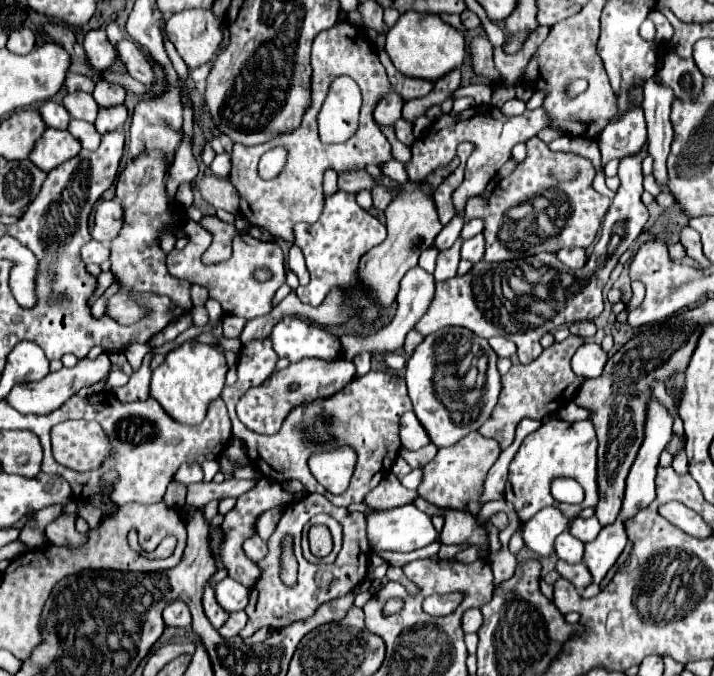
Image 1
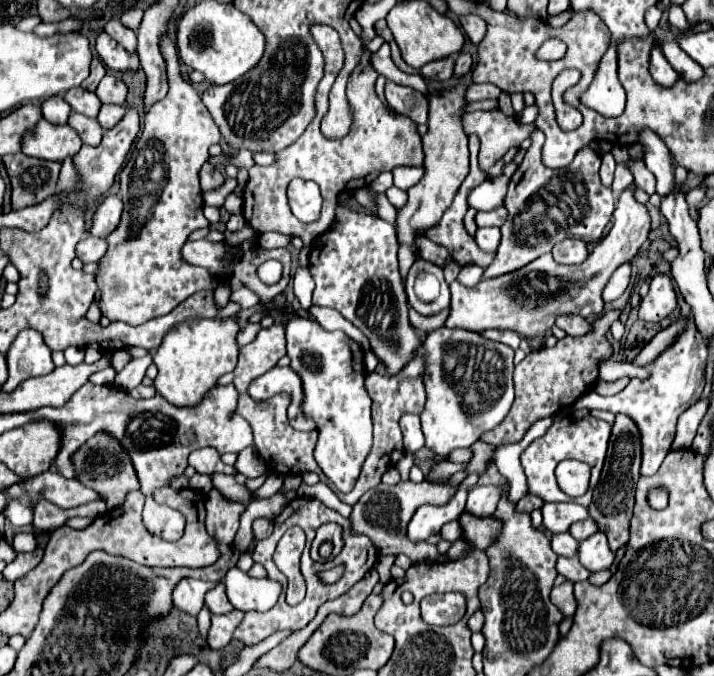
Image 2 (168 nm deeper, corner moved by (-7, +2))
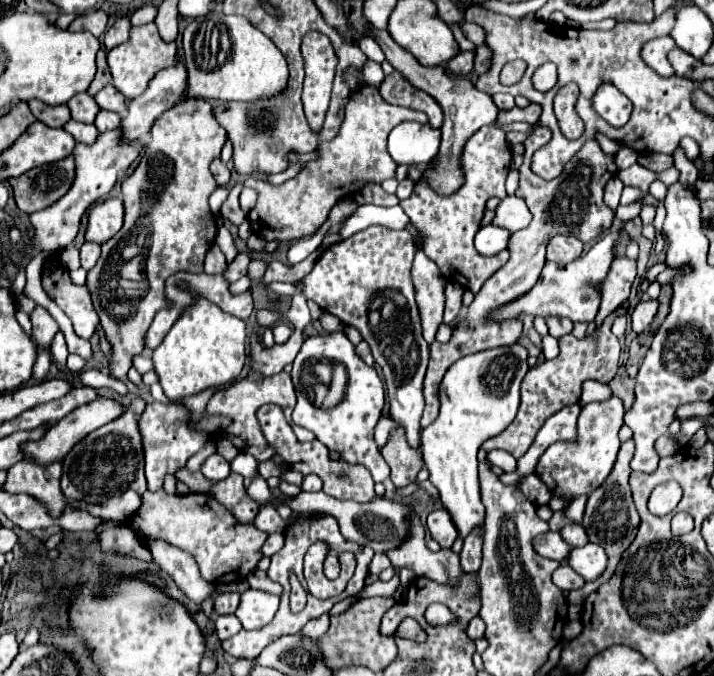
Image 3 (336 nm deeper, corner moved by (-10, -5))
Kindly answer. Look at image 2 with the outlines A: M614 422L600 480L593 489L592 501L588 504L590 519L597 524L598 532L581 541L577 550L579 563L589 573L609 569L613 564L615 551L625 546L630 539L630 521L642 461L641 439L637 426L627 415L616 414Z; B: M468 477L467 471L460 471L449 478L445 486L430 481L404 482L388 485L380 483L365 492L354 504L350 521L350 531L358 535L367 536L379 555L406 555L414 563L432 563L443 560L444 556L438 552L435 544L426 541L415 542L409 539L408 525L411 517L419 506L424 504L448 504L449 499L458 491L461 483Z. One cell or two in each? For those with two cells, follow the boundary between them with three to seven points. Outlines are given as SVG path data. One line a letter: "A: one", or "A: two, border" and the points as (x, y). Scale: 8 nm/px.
A: two, border (598, 532), (600, 531), (605, 536), (608, 547), (614, 552)
B: one

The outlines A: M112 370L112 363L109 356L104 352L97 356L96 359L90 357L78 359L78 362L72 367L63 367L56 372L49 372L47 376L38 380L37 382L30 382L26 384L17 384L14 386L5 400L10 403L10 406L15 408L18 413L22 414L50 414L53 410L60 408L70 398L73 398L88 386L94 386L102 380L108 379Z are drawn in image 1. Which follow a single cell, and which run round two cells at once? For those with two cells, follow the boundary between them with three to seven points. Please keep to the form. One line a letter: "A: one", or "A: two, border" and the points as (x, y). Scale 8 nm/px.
A: one

